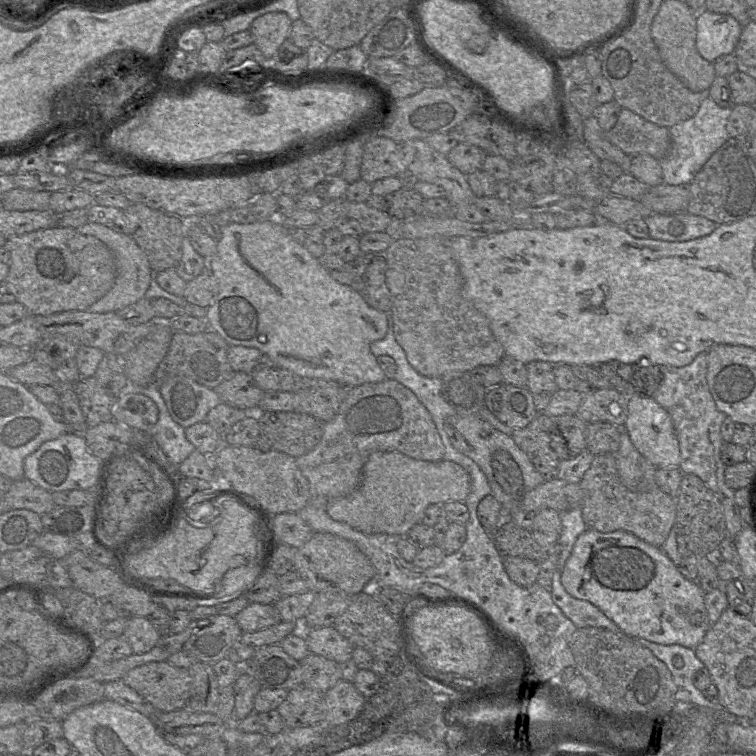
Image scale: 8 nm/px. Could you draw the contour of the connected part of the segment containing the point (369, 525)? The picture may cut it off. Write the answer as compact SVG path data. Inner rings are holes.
M373 452L369 455L359 486L351 494L332 498L326 512L335 521L343 522L365 534L406 536L408 531L422 521L429 505L447 502L464 502L471 490L471 479L466 470L453 461L426 461L408 457L400 452Z

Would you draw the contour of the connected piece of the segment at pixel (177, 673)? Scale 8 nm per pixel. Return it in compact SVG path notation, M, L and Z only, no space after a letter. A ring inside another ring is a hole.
M168 661L150 662L131 669L122 682L134 689L159 712L171 712L186 707L193 682L187 668L177 667Z

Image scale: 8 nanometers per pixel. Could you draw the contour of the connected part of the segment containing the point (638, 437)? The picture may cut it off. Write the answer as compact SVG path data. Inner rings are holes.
M634 394L628 399L628 415L623 426L636 450L654 467L679 468L680 449L669 413L651 397Z

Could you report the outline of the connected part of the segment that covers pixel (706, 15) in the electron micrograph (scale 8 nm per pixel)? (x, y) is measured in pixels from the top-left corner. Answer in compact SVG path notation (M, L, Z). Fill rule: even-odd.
M702 9L696 15L696 48L707 61L734 54L743 26L731 15Z

